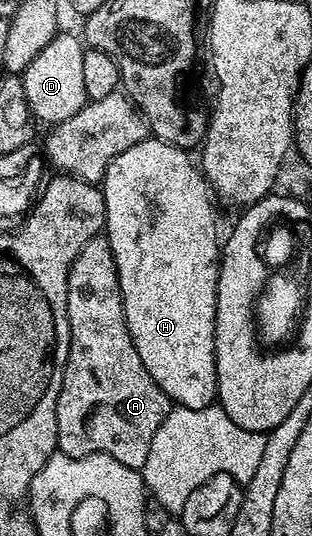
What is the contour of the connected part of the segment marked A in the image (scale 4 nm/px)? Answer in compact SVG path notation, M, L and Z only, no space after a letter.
M107 237L91 238L78 252L68 273L68 319L70 320L70 348L64 369L62 388L56 405L56 448L71 458L87 454L109 454L126 468L143 471L146 456L150 452L150 440L154 432L166 420L170 403L168 397L154 384L146 364L134 348L134 340L128 331L124 315L124 297L120 291L118 268L114 264L114 252Z

